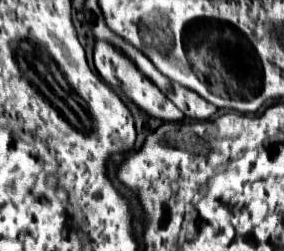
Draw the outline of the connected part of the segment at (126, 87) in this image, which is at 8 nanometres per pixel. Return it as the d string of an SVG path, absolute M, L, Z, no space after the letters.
M97 40L95 42L95 68L97 68L97 72L101 74L101 78L109 84L109 86L113 86L113 88L121 88L121 92L125 94L125 96L129 96L143 112L147 112L149 116L153 116L153 118L161 118L161 120L173 120L173 122L179 122L179 120L183 120L183 114L181 114L181 110L119 50L119 48L115 48L113 44L109 44L109 42L105 42L105 40Z

